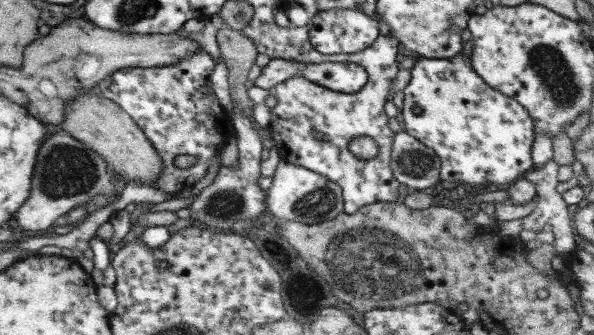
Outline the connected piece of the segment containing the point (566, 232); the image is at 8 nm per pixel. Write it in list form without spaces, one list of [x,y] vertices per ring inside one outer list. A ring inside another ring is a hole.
[[[549,160],[544,164],[533,167],[524,173],[522,178],[529,180],[534,185],[537,201],[536,207],[524,220],[504,221],[498,223],[499,233],[508,240],[519,240],[517,236],[521,230],[533,230],[538,232],[541,229],[550,228],[553,232],[553,247],[555,248],[556,255],[566,258],[570,256],[571,252],[575,249],[574,233],[570,227],[570,219],[568,219],[568,206],[561,197],[561,194],[556,192],[556,184],[559,180],[557,177],[557,168],[559,167],[553,160]]]

